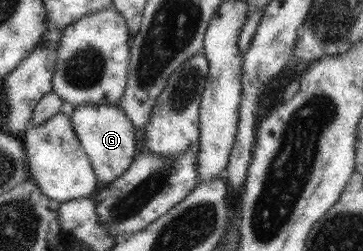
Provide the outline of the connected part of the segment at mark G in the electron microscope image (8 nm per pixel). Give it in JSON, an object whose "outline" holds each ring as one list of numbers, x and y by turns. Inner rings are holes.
{"outline":[[83,104,76,106,72,116,69,117,75,135,88,155,100,184,112,183,113,180,120,178,129,169,135,157,139,155,136,148,136,130,120,106]]}

